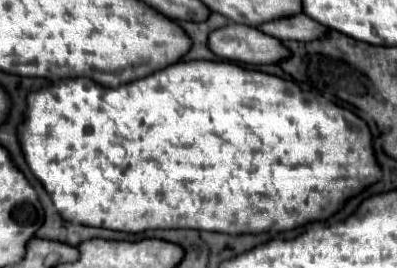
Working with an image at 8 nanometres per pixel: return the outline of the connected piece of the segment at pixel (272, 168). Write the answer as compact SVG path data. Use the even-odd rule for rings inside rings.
M179 61L155 71L149 77L123 83L119 87L103 87L89 77L61 79L57 83L49 83L39 91L29 93L25 101L25 117L17 125L17 141L25 155L25 163L29 165L31 173L41 181L55 211L65 221L87 227L105 227L125 233L141 233L147 229L199 229L241 235L263 233L271 227L275 231L287 231L309 221L331 217L351 195L359 193L381 177L367 125L355 113L327 99L311 99L293 81L285 81L255 69L243 69L227 61Z

